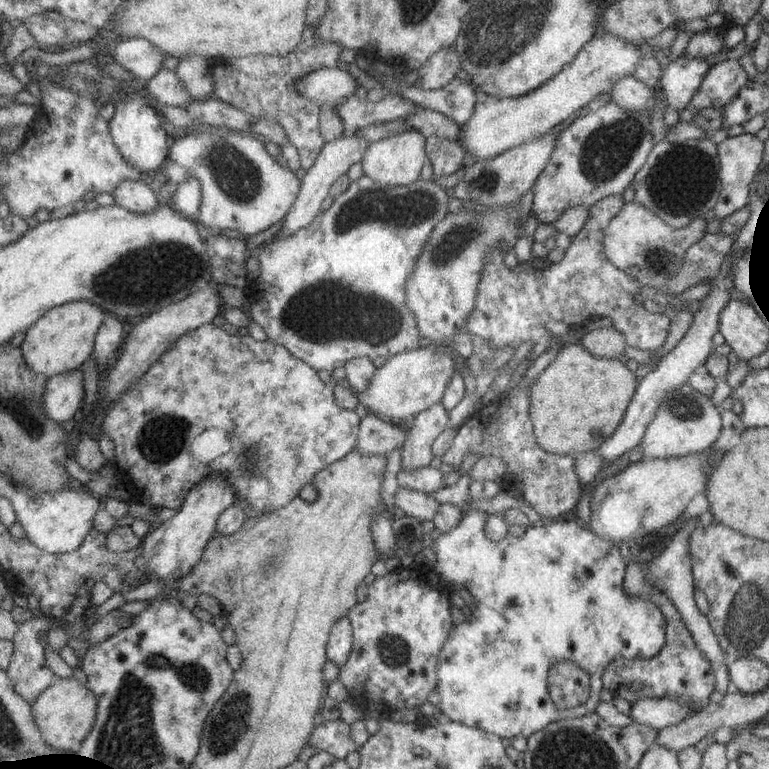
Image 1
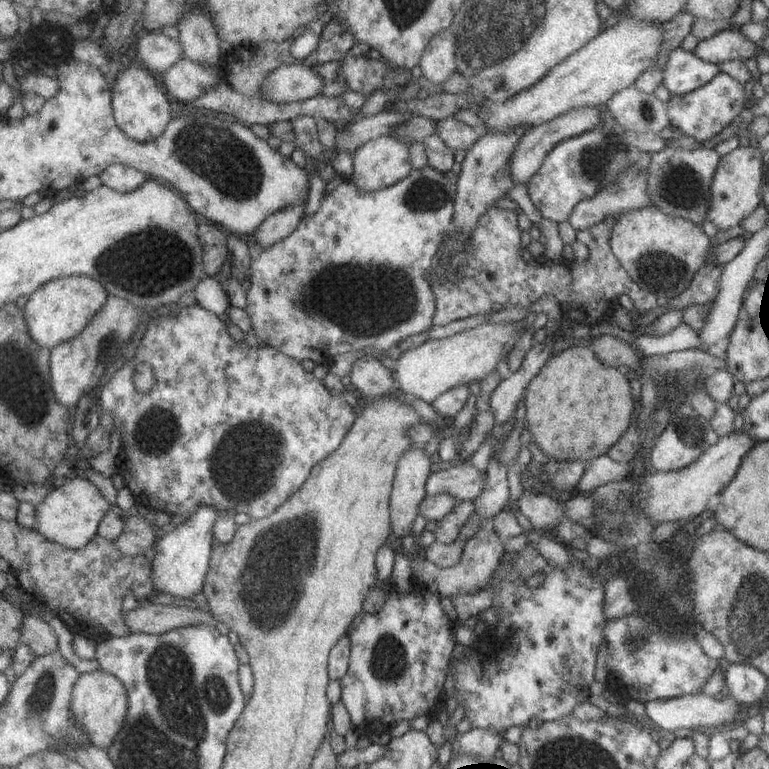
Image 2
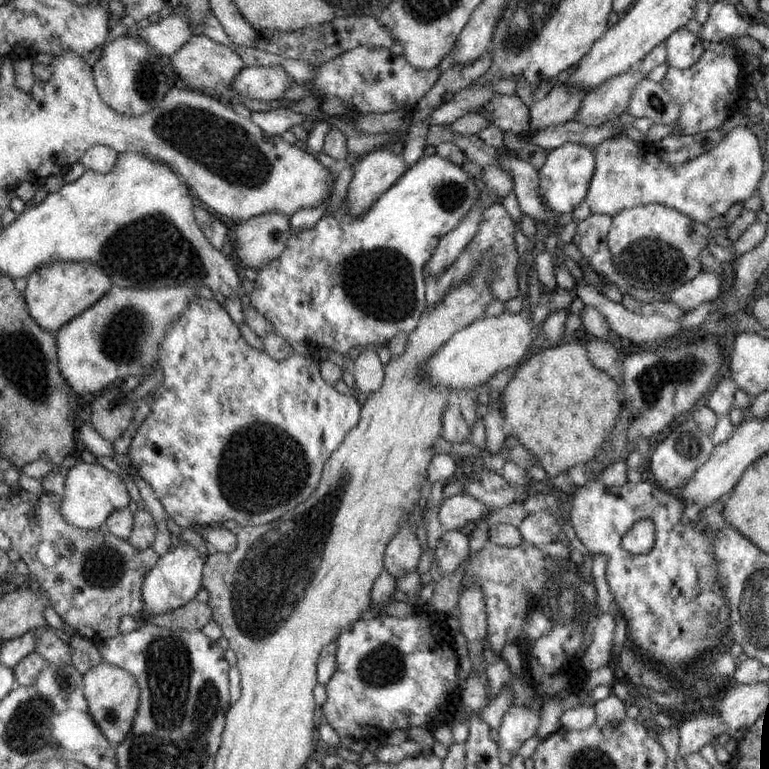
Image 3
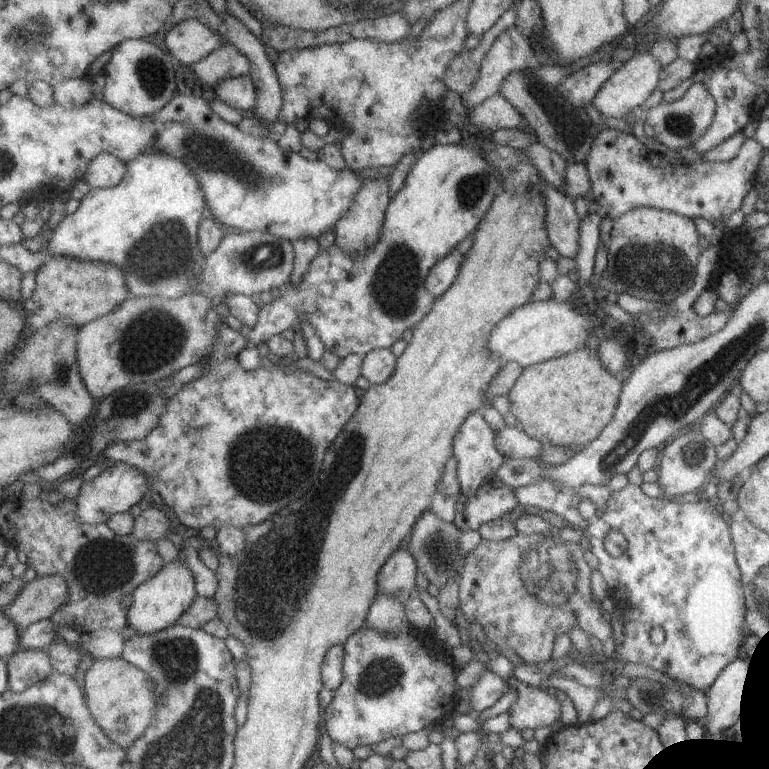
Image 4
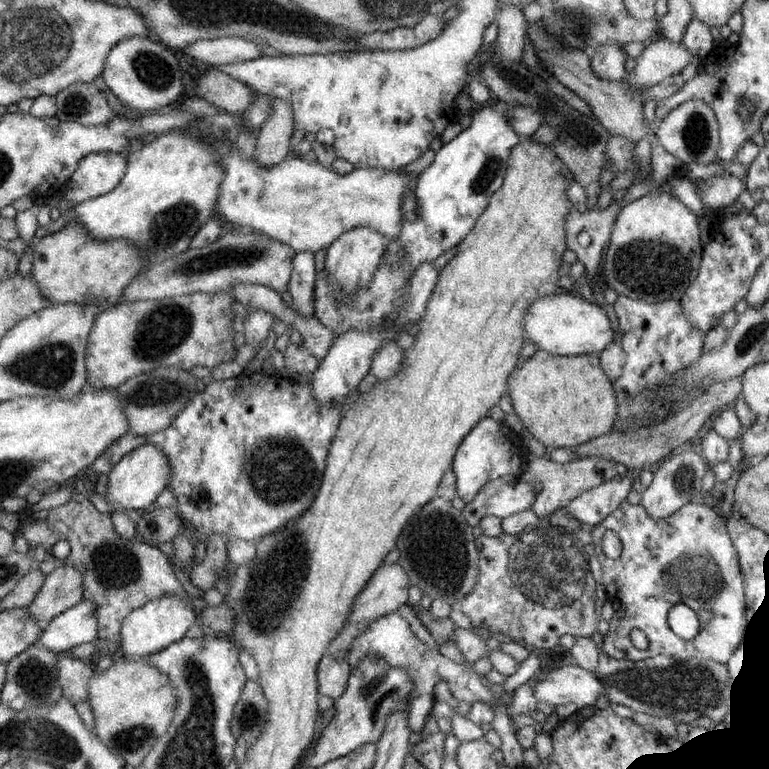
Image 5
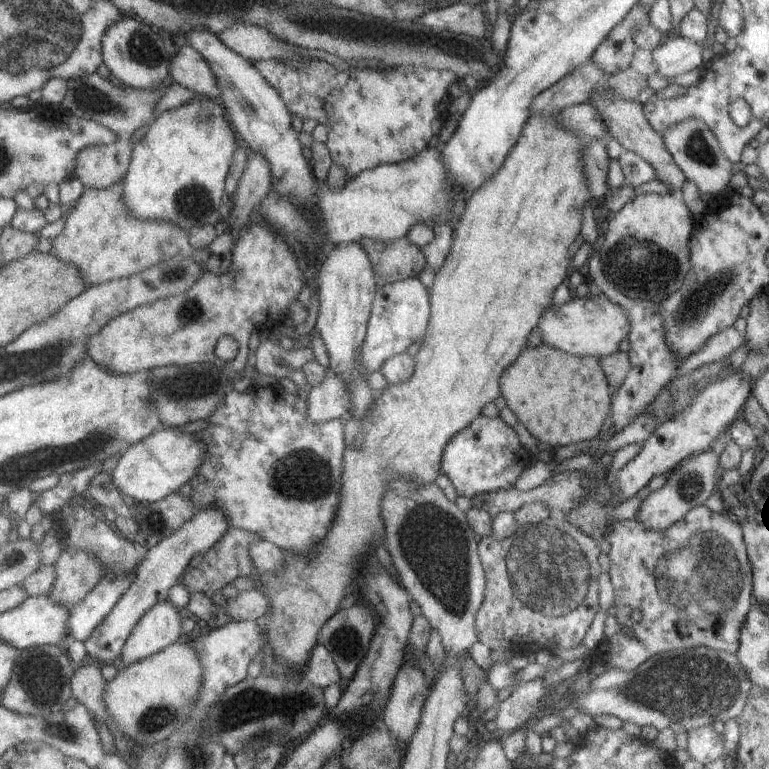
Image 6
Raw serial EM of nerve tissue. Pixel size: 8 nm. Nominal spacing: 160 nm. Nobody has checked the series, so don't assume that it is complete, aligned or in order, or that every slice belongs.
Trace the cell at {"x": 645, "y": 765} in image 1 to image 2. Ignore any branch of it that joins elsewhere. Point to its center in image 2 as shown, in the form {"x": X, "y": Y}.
{"x": 669, "y": 765}

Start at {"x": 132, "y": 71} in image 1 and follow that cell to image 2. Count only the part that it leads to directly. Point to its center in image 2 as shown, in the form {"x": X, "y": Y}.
{"x": 158, "y": 53}

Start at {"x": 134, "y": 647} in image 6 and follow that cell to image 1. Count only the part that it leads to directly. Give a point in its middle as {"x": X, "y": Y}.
{"x": 174, "y": 545}

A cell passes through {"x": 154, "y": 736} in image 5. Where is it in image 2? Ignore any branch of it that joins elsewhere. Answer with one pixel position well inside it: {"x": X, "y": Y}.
{"x": 101, "y": 702}

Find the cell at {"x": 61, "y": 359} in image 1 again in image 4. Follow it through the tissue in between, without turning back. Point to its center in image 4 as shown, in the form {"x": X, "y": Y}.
{"x": 81, "y": 291}

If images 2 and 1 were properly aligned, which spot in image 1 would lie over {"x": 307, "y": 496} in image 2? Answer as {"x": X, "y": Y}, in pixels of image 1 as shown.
{"x": 311, "y": 491}

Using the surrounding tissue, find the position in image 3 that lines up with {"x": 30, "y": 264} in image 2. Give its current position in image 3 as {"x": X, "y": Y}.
{"x": 24, "y": 263}

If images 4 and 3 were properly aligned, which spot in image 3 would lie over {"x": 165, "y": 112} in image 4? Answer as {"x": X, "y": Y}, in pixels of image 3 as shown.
{"x": 159, "y": 100}

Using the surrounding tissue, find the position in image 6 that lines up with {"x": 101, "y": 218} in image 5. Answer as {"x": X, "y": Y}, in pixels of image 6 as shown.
{"x": 108, "y": 215}

